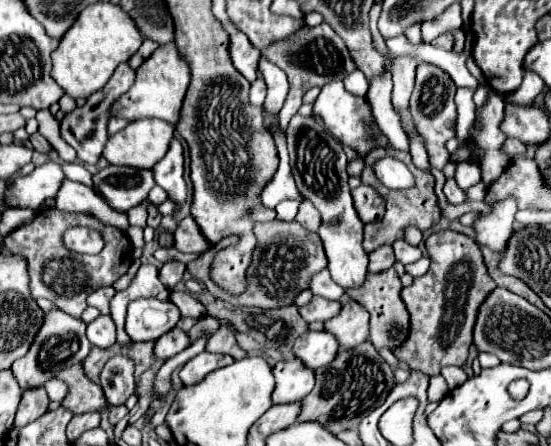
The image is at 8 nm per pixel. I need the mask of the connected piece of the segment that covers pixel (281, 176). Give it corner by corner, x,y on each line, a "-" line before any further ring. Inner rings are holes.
276,122
274,126
274,140
277,146
280,162
278,172
274,174
272,180
266,185
260,195
260,200
264,206
274,208
285,199
294,199
302,202
304,197
296,190
294,178
290,172
289,154
287,150
286,134

